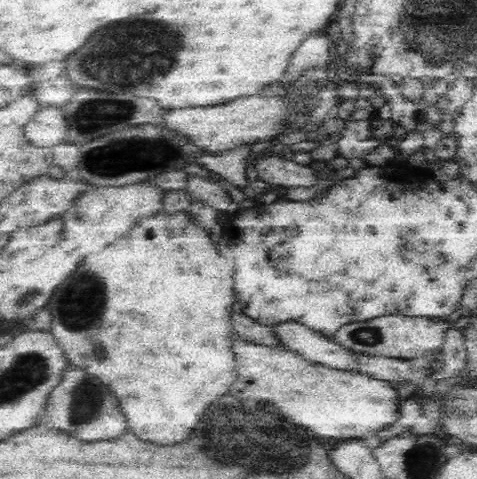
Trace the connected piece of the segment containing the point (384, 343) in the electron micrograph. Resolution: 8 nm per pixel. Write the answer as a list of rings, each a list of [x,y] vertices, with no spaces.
[[[378,316],[372,320],[349,320],[341,324],[328,338],[350,351],[368,352],[374,356],[396,359],[414,358],[440,348],[441,342],[444,342],[444,330],[448,330],[449,327],[450,322],[445,319]]]

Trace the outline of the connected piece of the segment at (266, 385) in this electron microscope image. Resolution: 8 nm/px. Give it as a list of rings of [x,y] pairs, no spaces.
[[[242,310],[229,314],[232,332],[227,336],[236,371],[229,393],[240,400],[263,404],[276,402],[276,408],[292,422],[306,426],[325,440],[357,439],[368,430],[379,430],[397,420],[396,391],[386,380],[366,372],[332,368],[312,363],[294,351],[278,345],[269,325]]]

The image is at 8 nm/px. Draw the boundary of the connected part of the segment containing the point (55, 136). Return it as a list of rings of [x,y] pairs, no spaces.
[[[57,107],[36,109],[22,126],[23,141],[36,148],[51,148],[66,136],[61,112]]]

